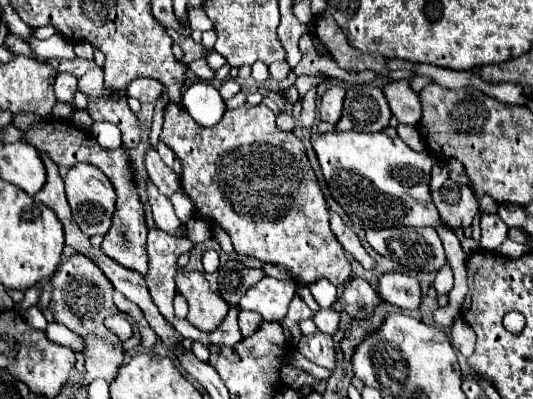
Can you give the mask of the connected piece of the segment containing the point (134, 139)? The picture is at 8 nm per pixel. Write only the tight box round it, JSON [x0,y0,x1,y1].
[88,97,140,149]

